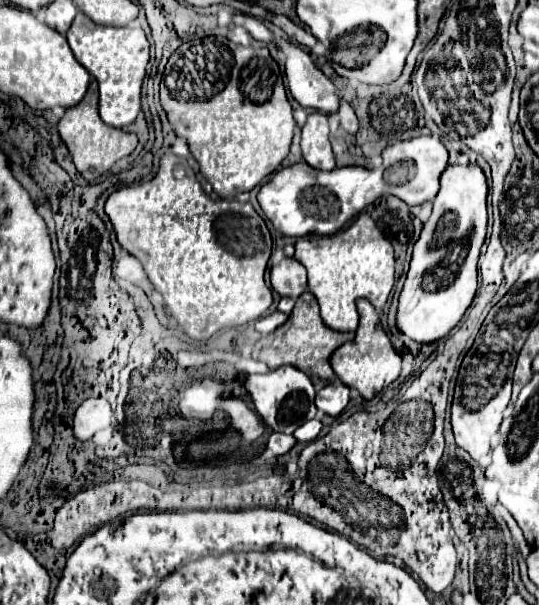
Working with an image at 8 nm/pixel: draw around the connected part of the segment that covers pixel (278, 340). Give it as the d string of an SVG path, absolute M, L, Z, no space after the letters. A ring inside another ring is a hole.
M303 292L297 302L293 312L289 314L287 322L283 326L279 326L273 334L269 334L267 338L261 338L255 348L253 348L253 358L265 362L269 366L269 370L279 368L283 364L291 364L303 372L307 372L307 376L311 376L311 382L315 384L315 388L323 388L323 384L331 384L335 382L335 372L331 370L329 364L329 356L335 348L339 348L341 344L353 340L353 332L335 332L331 328L327 328L319 316L319 304L315 300L315 296L311 292Z

